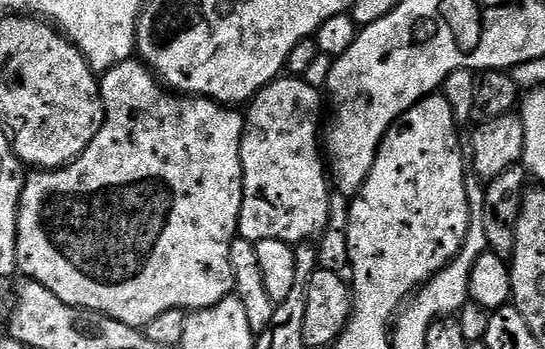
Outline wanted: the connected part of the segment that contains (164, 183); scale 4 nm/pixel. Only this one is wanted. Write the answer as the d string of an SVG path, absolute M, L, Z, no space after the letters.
M139 59L119 61L99 78L100 93L104 97L104 126L76 160L61 169L42 169L25 176L20 210L16 224L16 268L25 278L42 283L62 303L79 309L98 311L130 323L146 327L150 319L158 319L162 311L183 309L195 311L214 307L222 299L233 296L236 284L230 267L230 247L238 236L240 212L244 198L244 172L240 158L240 136L244 133L244 113L239 108L211 101L209 97L193 97L165 87L160 78Z

